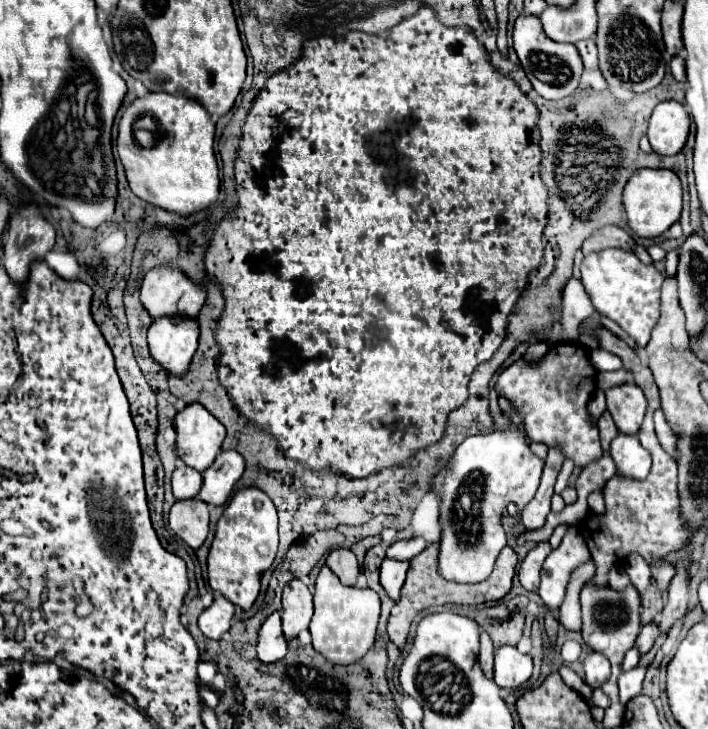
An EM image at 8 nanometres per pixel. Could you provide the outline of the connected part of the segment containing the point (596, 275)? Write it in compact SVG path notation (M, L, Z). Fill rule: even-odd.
M603 249L583 259L581 283L585 285L585 291L599 315L615 321L633 341L637 341L637 347L647 345L649 333L659 319L659 295L663 283L663 275L653 265L643 265L635 253Z

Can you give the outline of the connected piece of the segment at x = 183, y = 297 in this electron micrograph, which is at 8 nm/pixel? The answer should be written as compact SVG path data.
M165 265L165 267L155 267L145 275L143 285L141 285L141 303L145 305L153 321L157 321L159 317L197 319L205 303L205 291L199 285L195 285L191 279L187 279L179 269Z

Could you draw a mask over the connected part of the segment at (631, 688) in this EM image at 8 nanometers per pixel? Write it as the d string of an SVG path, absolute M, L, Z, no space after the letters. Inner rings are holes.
M635 667L619 677L619 697L623 705L627 705L627 701L631 701L641 693L643 677L645 677L645 667Z

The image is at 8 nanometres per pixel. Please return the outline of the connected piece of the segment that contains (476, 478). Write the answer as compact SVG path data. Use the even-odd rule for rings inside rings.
M519 431L473 435L455 449L449 463L429 479L431 493L441 497L437 569L443 579L455 583L481 583L491 575L499 551L507 545L507 535L501 525L503 509L511 501L520 501L520 511L523 511L535 497L541 469L543 461L531 453L525 435Z

